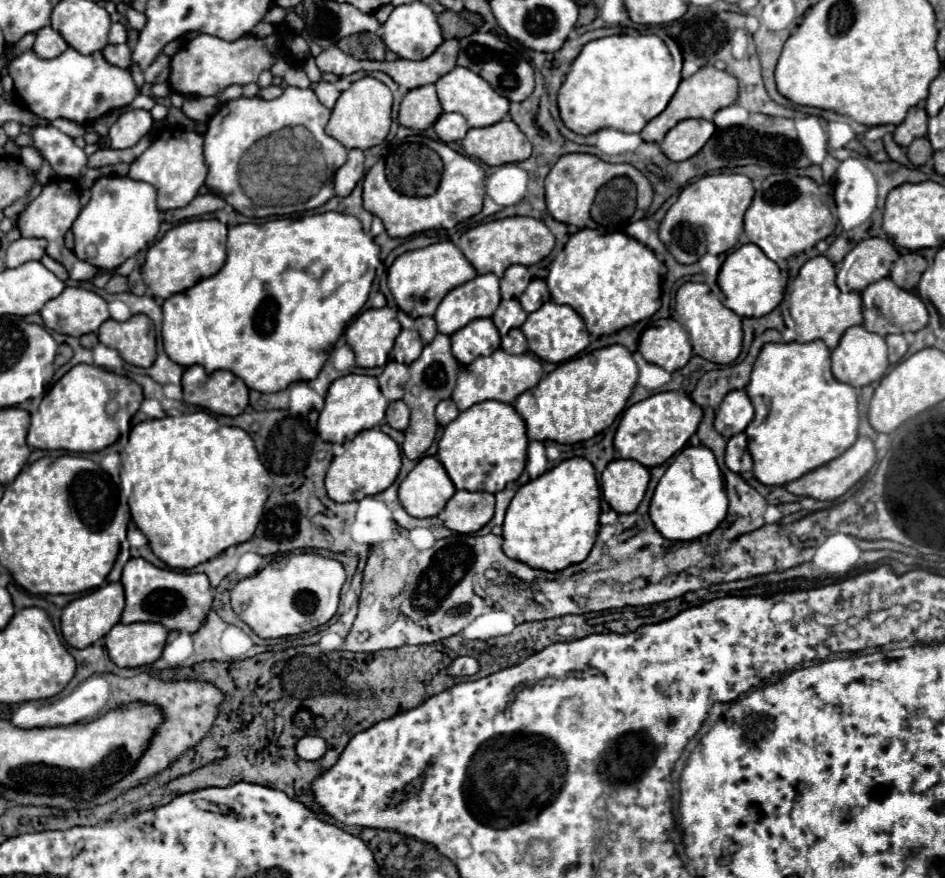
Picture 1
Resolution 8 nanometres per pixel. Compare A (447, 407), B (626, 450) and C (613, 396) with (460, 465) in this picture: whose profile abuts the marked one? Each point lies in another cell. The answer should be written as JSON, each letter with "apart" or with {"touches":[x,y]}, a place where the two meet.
{"A":{"touches":[452,420]},"B":"apart","C":{"touches":[523,421]}}

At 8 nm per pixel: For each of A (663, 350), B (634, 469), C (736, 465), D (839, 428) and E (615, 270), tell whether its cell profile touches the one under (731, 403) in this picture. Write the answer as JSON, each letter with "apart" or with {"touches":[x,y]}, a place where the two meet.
{"A":"apart","B":"apart","C":{"touches":[736,434]},"D":{"touches":[753,409]},"E":"apart"}

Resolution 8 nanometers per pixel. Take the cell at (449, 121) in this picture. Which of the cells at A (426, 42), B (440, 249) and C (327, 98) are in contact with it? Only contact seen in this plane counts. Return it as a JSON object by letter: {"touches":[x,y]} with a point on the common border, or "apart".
{"A":"apart","B":"apart","C":"apart"}

